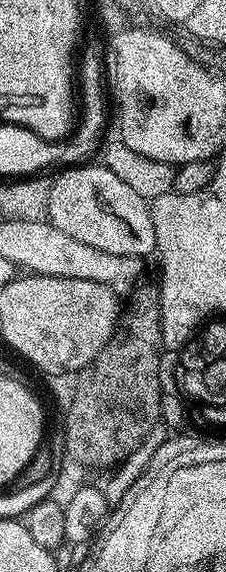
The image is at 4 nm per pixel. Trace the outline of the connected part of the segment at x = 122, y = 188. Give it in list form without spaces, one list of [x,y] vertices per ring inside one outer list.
[[[80,163],[72,167],[65,167],[60,170],[58,177],[52,178],[53,186],[49,192],[49,207],[47,210],[47,220],[55,227],[59,227],[59,231],[64,231],[65,234],[73,236],[74,239],[79,239],[79,243],[87,243],[91,247],[99,247],[99,251],[107,251],[107,255],[127,255],[128,257],[148,258],[148,253],[152,254],[156,250],[155,243],[155,227],[151,223],[151,211],[149,210],[150,202],[144,201],[137,192],[131,191],[131,187],[127,187],[127,183],[123,183],[123,179],[118,179],[114,173],[107,168],[104,163]]]

